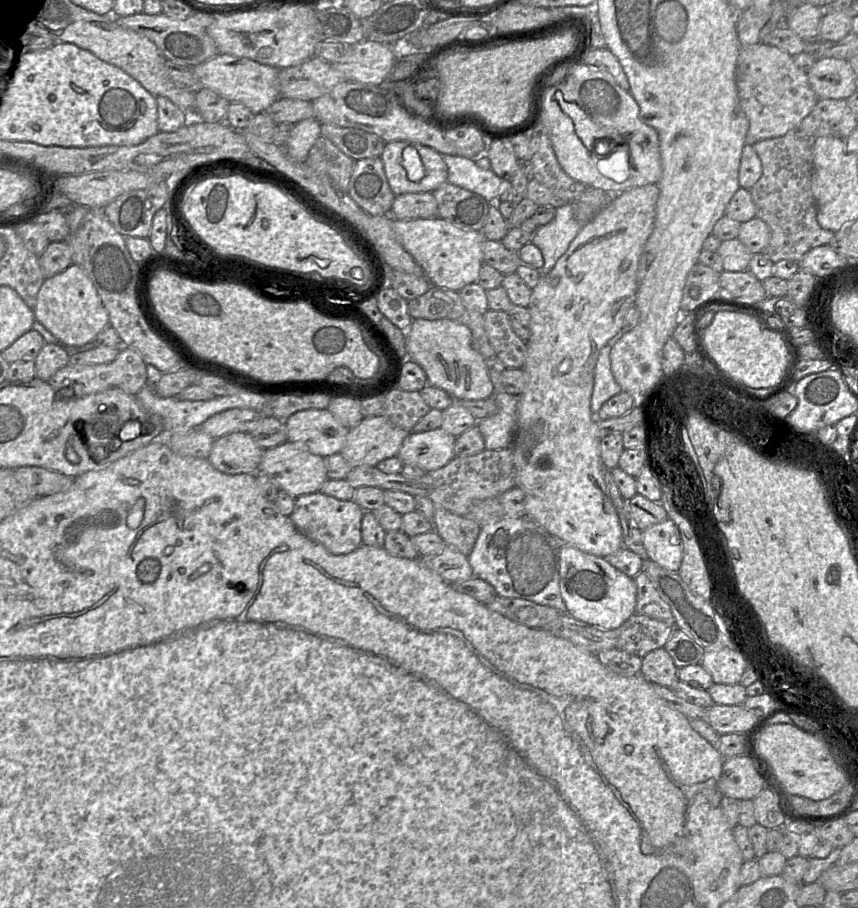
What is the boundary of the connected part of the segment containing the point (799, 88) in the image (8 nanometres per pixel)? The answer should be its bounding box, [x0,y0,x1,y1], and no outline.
[735,42,818,145]

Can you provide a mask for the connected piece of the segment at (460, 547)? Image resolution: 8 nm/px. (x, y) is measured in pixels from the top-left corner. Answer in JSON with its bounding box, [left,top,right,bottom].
[432,505,481,556]

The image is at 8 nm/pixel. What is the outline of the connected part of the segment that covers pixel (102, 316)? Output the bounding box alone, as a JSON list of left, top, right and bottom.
[35,264,109,346]

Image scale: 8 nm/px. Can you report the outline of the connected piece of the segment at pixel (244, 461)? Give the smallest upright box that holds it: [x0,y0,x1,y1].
[207,432,263,475]

